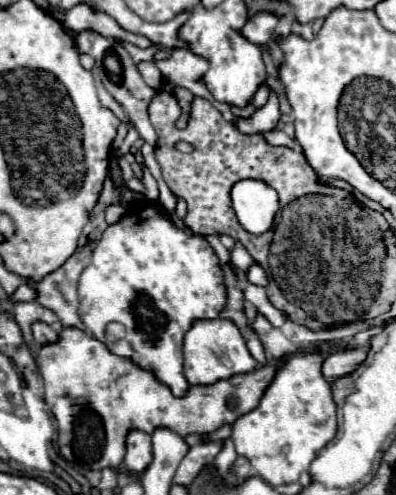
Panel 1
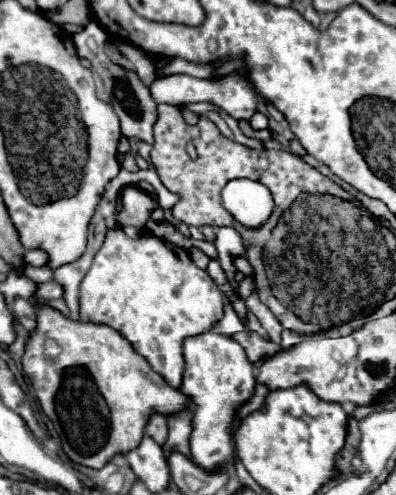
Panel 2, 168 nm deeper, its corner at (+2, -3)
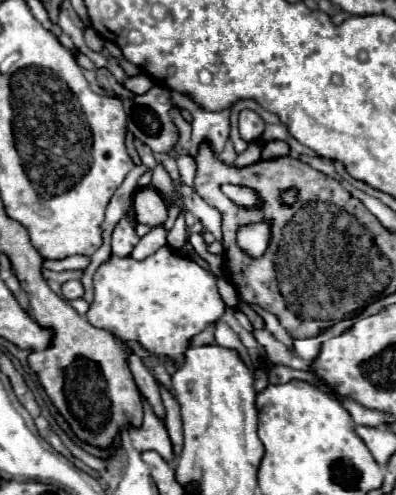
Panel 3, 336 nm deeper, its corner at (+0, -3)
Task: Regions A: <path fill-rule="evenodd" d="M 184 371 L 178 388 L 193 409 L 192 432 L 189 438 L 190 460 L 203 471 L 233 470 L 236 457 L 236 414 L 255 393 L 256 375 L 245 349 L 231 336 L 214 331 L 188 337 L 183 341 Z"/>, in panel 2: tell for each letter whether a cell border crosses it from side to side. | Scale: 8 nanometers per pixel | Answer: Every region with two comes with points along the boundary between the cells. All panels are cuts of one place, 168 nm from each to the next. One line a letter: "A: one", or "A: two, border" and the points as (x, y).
A: one

